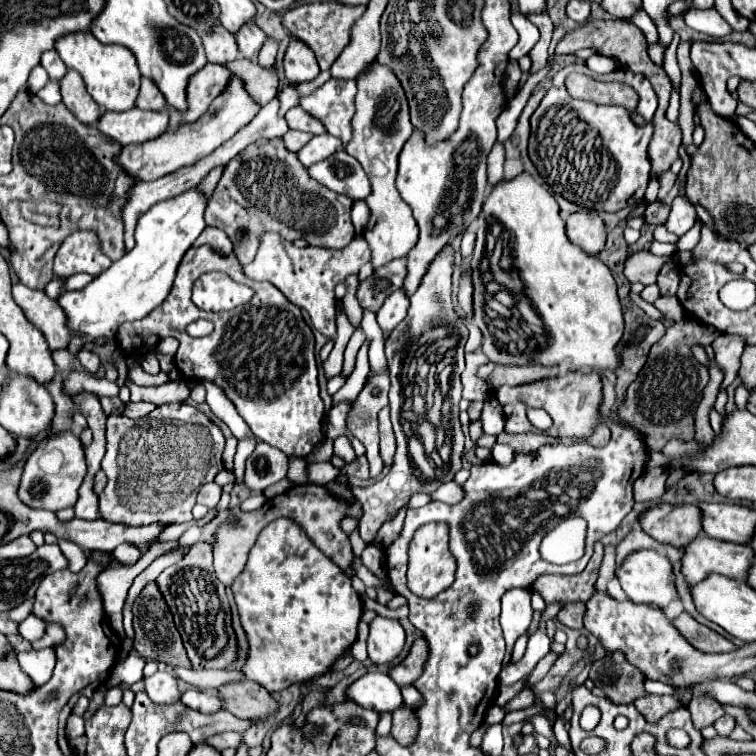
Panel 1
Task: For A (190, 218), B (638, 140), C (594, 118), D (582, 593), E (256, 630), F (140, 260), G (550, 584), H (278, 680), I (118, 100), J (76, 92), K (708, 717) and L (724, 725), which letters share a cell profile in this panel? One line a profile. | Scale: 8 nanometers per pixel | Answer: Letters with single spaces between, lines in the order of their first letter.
A F
B C
D G
E H
I
J
K
L

